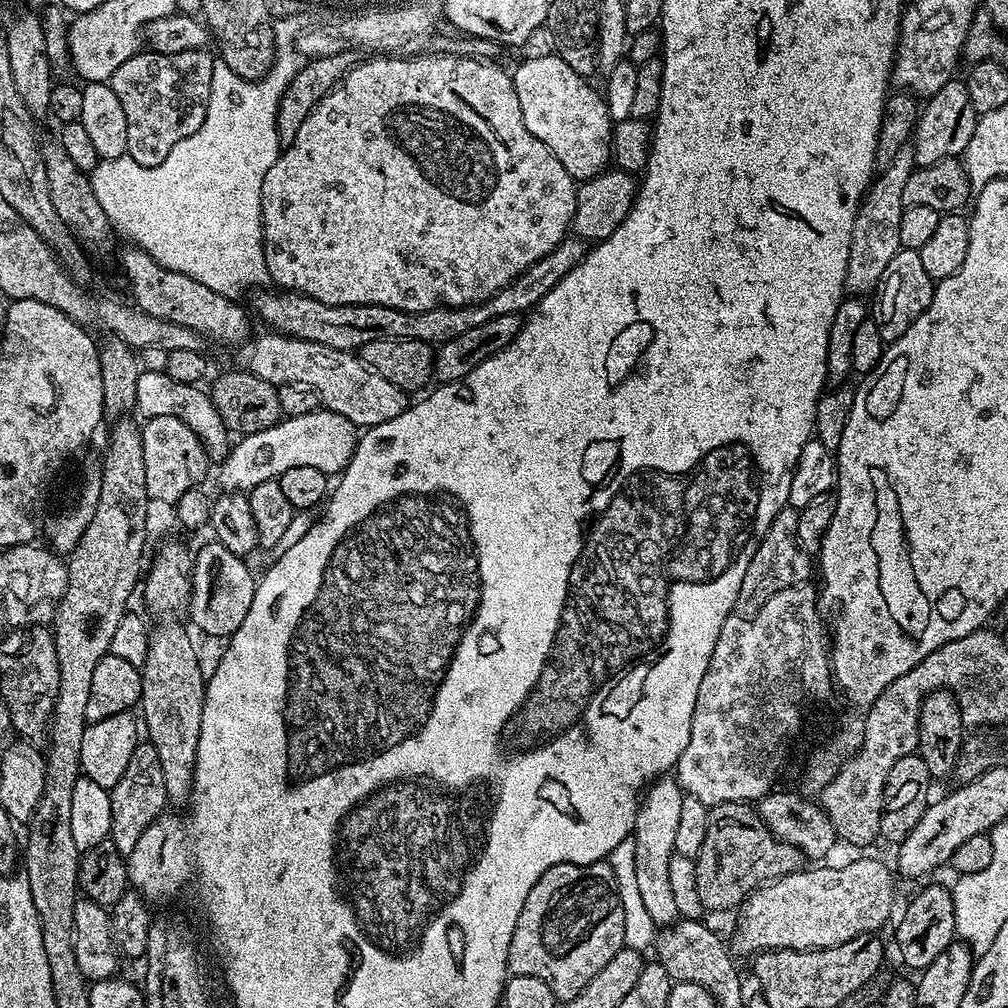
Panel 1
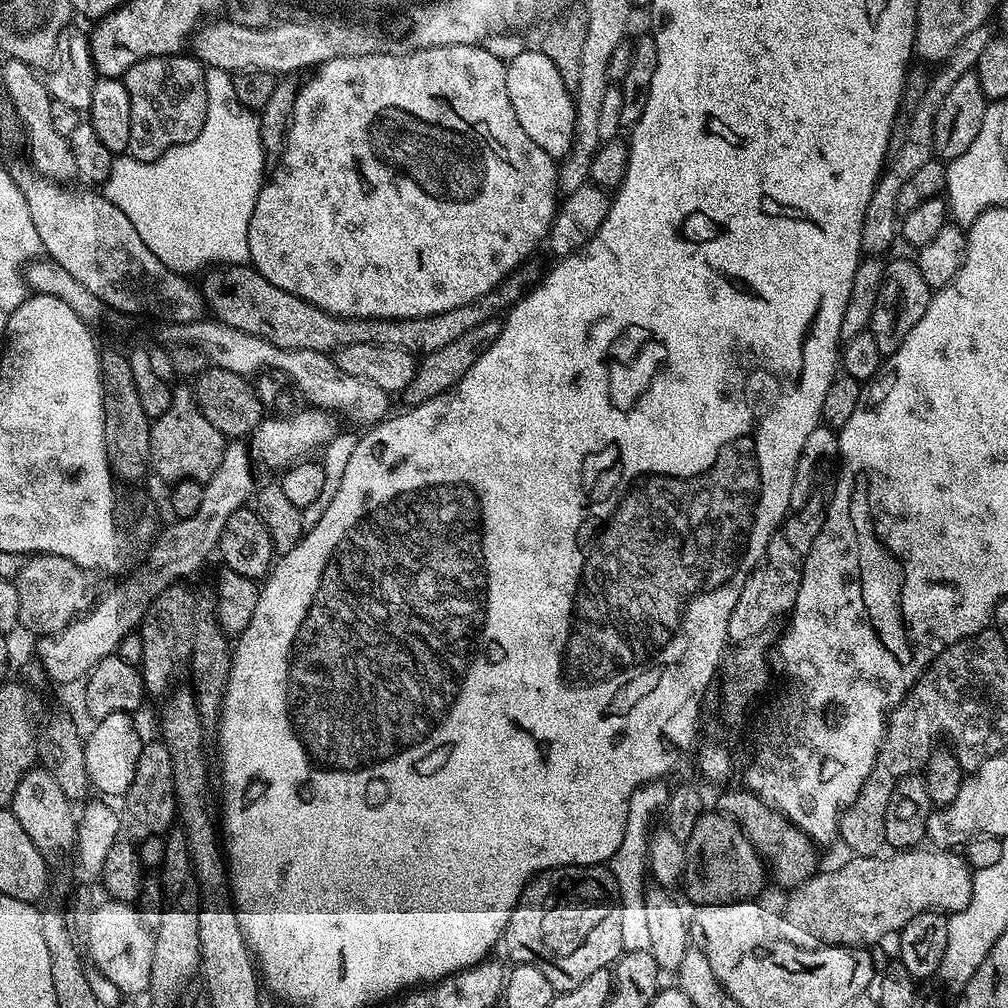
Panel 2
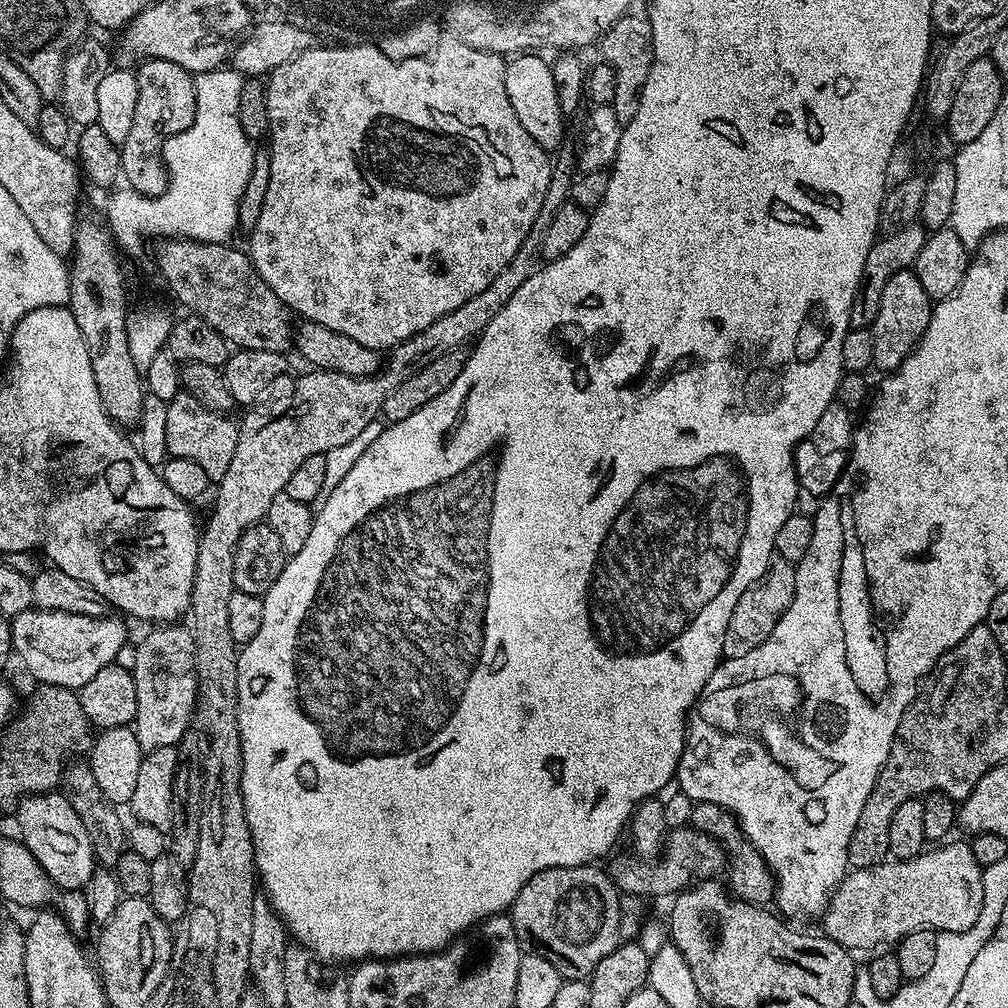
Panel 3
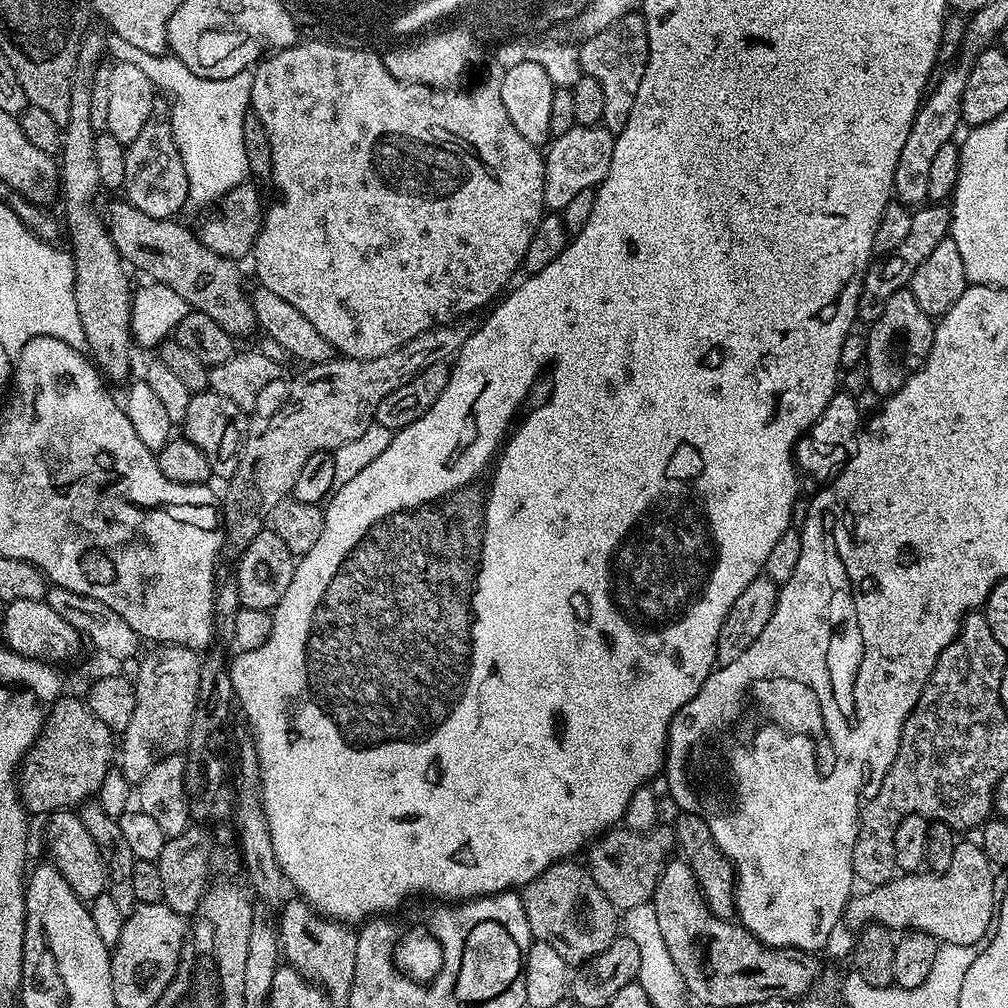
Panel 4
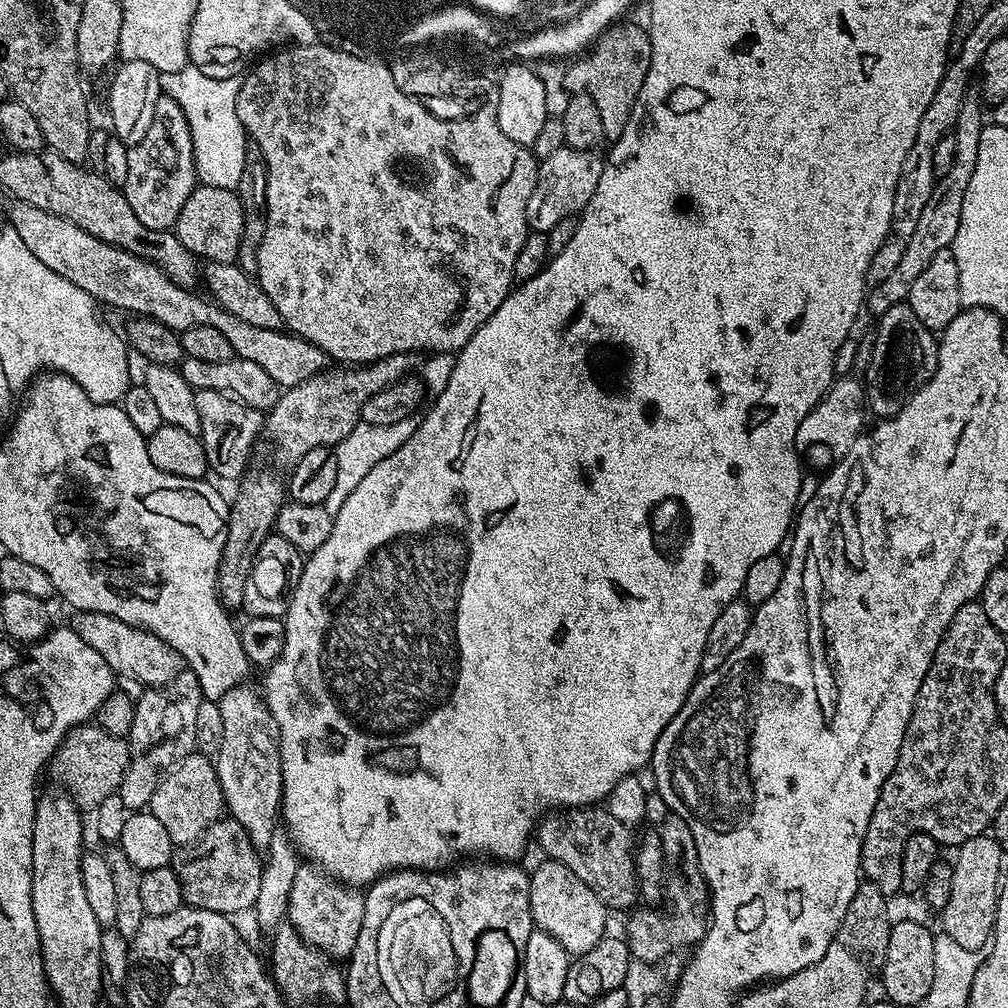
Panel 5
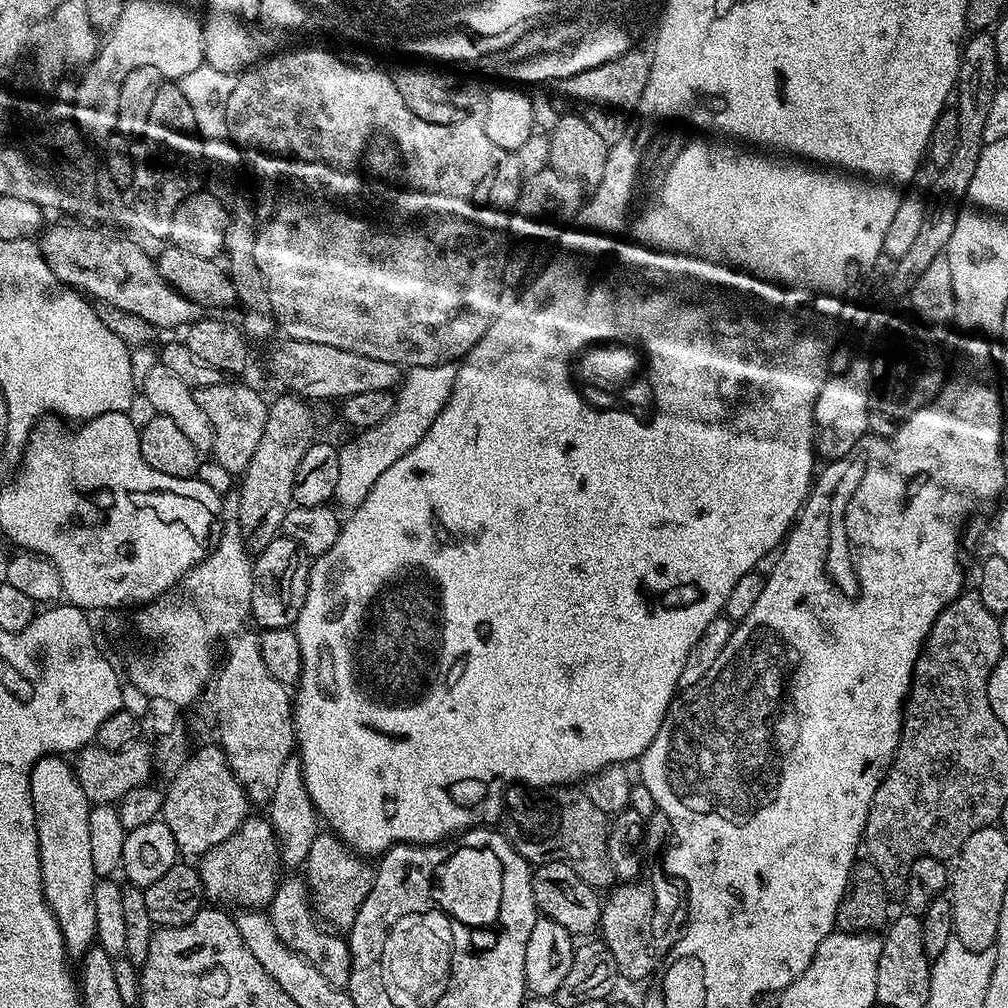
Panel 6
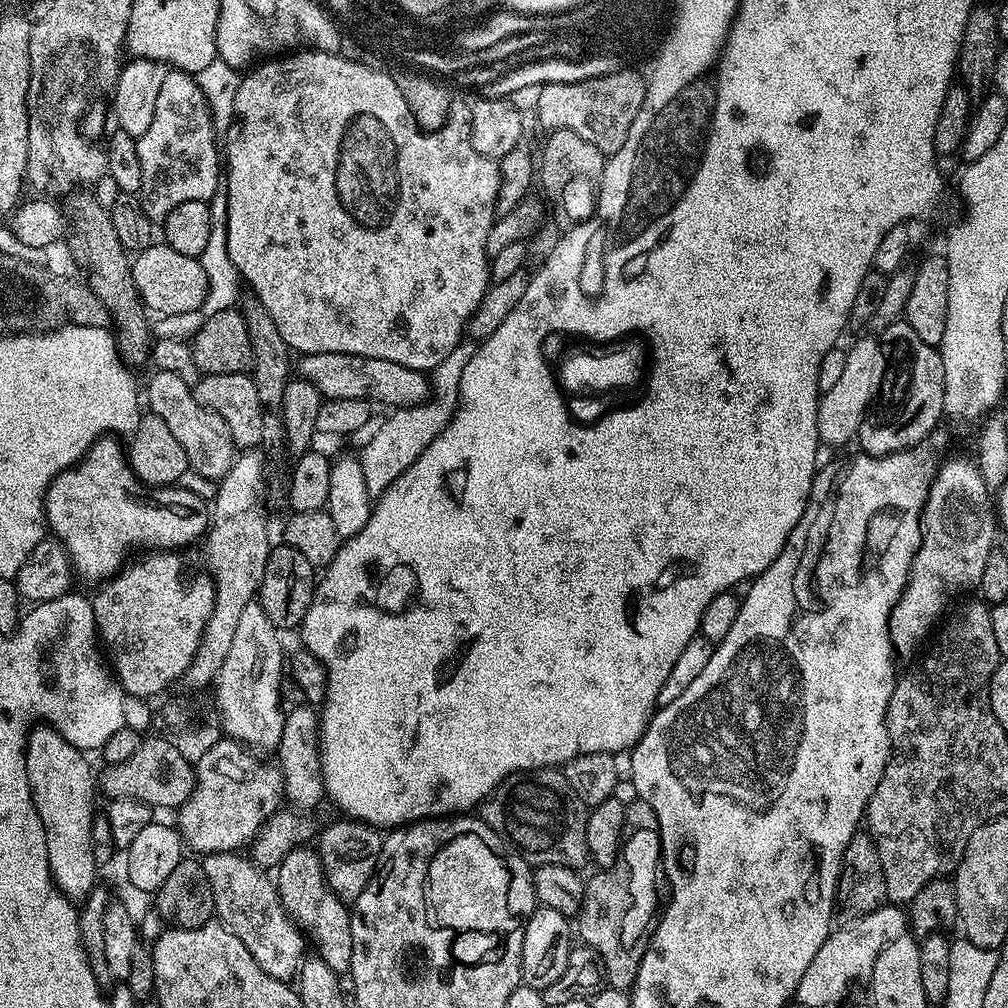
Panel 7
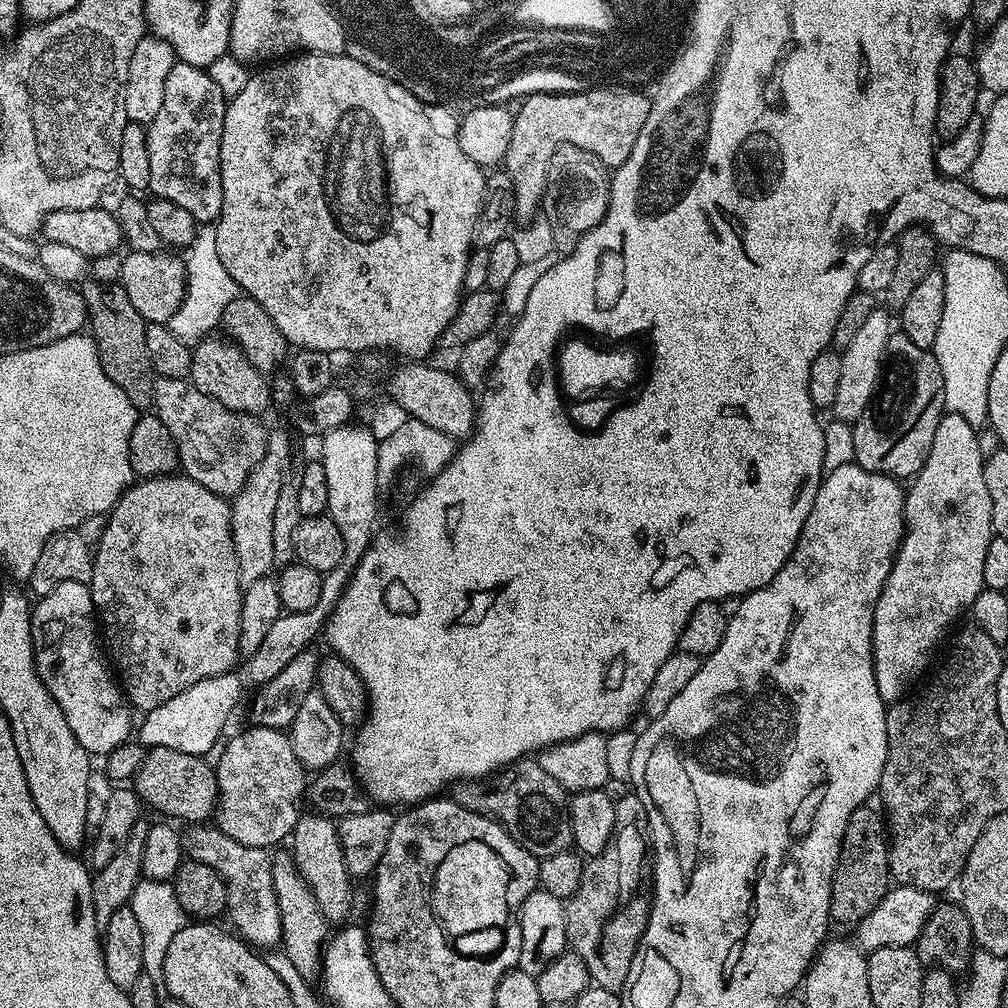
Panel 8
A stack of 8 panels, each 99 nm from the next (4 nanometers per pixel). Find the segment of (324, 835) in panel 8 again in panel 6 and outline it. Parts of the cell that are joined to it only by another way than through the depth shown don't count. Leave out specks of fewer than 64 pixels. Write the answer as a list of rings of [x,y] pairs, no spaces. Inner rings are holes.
[[[288,874],[288,877],[285,875],[277,883],[274,898],[266,909],[274,926],[274,934],[278,934],[278,938],[282,938],[282,942],[290,946],[290,950],[306,958],[306,962],[310,962],[310,966],[314,966],[314,970],[318,970],[322,978],[333,982],[347,982],[352,973],[352,955],[347,939],[321,923],[312,910],[307,883],[299,875],[292,875],[296,874]]]

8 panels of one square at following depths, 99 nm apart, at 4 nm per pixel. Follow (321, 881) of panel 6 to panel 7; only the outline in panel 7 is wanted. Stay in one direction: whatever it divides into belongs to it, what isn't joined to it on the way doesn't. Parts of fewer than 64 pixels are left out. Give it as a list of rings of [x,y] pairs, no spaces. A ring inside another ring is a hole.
[[[339,818],[333,824],[323,825],[318,836],[318,851],[328,885],[346,902],[355,902],[366,890],[366,886],[376,873],[376,865],[380,863],[380,851],[384,848],[384,836],[381,829],[373,828],[360,820]]]

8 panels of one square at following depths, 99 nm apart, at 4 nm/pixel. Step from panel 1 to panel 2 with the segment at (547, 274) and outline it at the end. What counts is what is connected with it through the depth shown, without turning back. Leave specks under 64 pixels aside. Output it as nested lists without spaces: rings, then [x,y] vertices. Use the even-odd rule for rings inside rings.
[[[532,263],[522,264],[497,288],[490,290],[474,302],[454,306],[454,310],[446,310],[442,314],[401,320],[335,316],[306,302],[301,296],[295,296],[274,286],[274,282],[262,278],[262,274],[248,264],[209,267],[203,273],[205,276],[202,291],[207,311],[220,323],[234,330],[242,330],[246,334],[254,334],[258,338],[266,338],[266,342],[274,342],[274,346],[279,348],[331,353],[346,345],[353,345],[354,342],[370,342],[371,344],[393,344],[407,352],[423,354],[442,350],[442,346],[454,342],[454,338],[458,338],[461,334],[466,334],[466,330],[474,330],[474,326],[493,319],[497,314],[517,304],[524,297],[524,293],[529,288],[536,287],[542,279],[542,268]]]

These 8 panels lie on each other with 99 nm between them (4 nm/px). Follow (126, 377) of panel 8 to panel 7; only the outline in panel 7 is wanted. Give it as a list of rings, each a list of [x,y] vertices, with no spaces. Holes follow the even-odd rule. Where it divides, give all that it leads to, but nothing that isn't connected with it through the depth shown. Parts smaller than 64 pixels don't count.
[[[74,190],[65,195],[62,208],[68,219],[66,245],[73,260],[86,271],[85,281],[92,293],[102,299],[113,324],[120,357],[131,367],[145,364],[151,357],[152,337],[148,312],[134,286],[131,259],[115,233],[111,211],[88,190]]]

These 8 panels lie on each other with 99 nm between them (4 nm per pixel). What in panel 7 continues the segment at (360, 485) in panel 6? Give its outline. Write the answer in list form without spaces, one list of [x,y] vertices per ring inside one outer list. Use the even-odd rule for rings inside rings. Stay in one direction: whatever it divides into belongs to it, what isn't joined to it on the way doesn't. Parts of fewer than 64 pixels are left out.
[[[461,342],[445,360],[433,368],[430,373],[430,388],[434,395],[427,403],[415,404],[413,408],[395,409],[381,421],[378,434],[374,434],[369,444],[359,449],[358,459],[362,474],[365,475],[366,490],[372,498],[379,498],[390,485],[405,472],[416,459],[423,454],[452,421],[456,405],[460,403],[460,383],[466,371],[466,364],[475,354],[477,345],[472,342]]]

